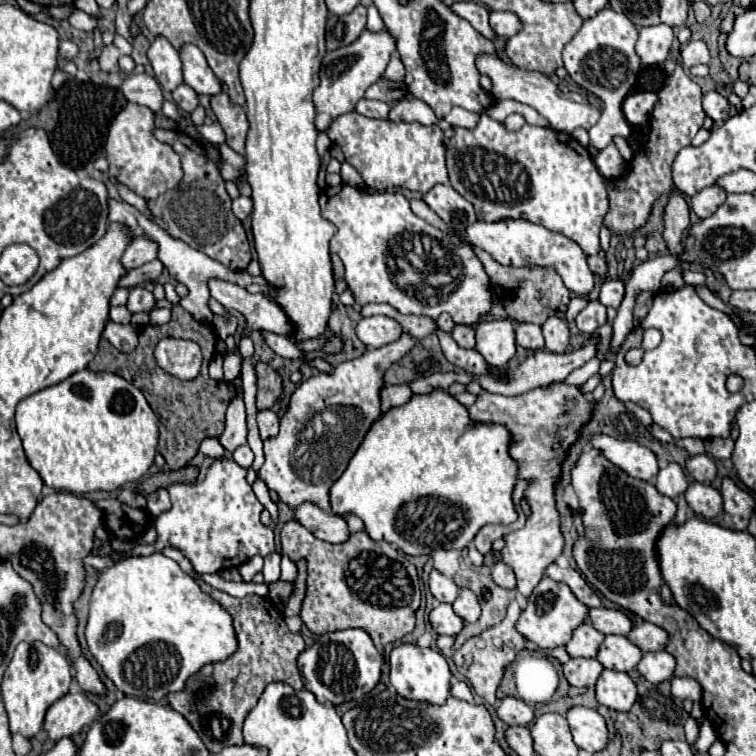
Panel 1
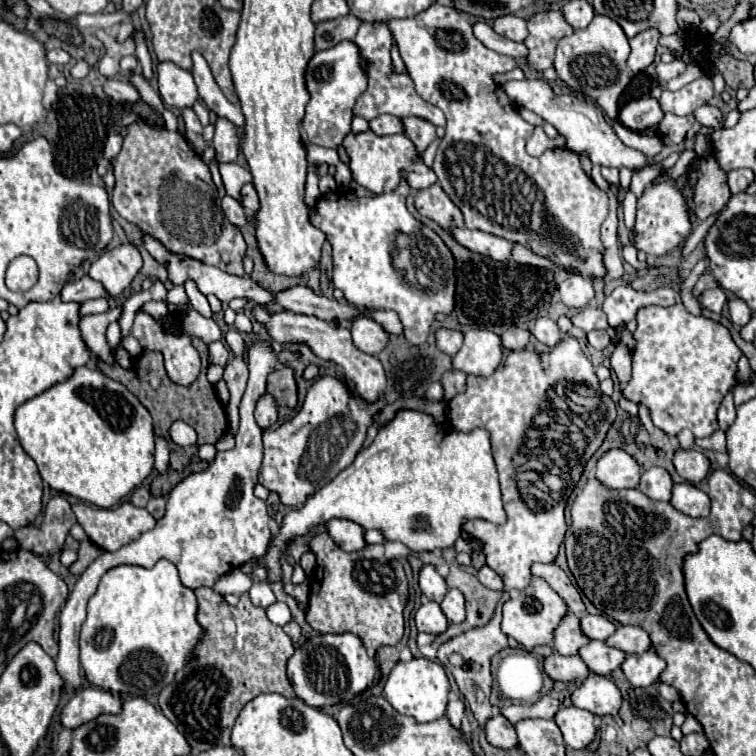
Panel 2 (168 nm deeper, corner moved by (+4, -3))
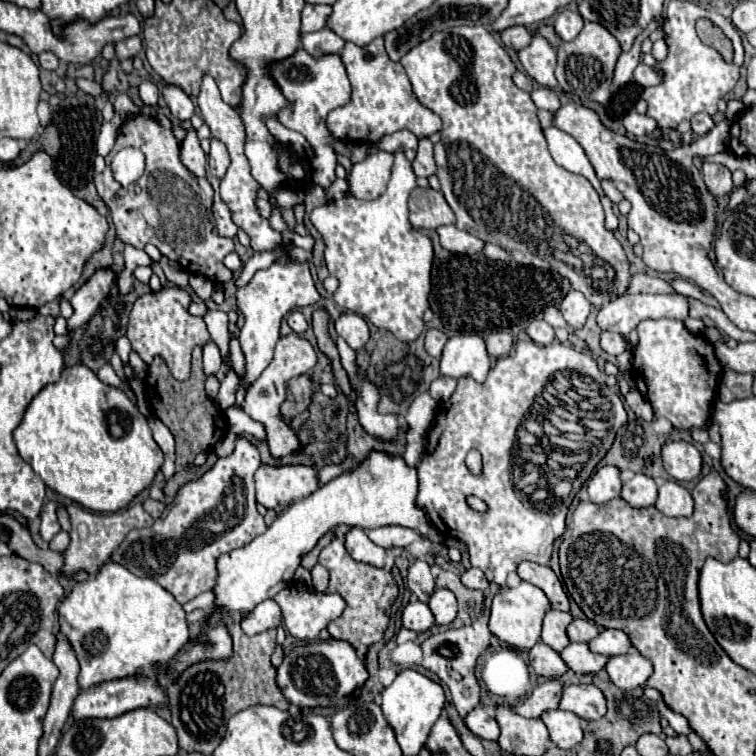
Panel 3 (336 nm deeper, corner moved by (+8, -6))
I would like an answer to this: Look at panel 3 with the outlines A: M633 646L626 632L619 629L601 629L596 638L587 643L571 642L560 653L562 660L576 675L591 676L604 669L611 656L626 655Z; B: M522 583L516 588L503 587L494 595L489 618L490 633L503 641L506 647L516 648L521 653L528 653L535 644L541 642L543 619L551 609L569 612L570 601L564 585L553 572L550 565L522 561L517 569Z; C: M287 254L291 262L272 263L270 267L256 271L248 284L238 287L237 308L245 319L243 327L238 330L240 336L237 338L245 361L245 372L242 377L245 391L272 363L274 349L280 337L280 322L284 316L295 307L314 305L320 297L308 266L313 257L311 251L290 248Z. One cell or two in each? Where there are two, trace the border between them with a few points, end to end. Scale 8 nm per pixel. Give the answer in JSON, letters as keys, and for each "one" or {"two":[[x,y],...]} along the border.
{"A":{"two":[[587,642],[587,645],[594,652],[609,656]]},"B":{"two":[[523,581],[528,581],[539,587],[549,601],[551,608]]},"C":"one"}

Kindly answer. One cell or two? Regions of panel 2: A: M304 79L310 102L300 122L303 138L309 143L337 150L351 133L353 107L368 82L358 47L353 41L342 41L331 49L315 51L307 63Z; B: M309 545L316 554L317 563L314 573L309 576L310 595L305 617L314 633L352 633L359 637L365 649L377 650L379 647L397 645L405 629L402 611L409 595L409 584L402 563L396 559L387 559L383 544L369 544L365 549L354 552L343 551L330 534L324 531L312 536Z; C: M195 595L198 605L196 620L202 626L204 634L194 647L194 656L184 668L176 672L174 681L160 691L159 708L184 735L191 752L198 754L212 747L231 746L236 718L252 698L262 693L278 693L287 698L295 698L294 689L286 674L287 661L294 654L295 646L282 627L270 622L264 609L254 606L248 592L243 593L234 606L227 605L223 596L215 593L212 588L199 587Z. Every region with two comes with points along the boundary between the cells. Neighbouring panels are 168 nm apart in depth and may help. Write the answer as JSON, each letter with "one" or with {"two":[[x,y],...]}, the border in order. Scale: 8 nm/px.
{"A":"one","B":"one","C":"one"}

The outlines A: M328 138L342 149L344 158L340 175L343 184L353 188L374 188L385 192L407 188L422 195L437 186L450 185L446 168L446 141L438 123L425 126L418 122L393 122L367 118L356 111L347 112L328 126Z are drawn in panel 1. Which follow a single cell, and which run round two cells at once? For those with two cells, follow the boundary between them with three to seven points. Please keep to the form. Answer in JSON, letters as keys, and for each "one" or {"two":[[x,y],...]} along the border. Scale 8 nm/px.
{"A":{"two":[[345,161],[359,173],[366,186]]}}

